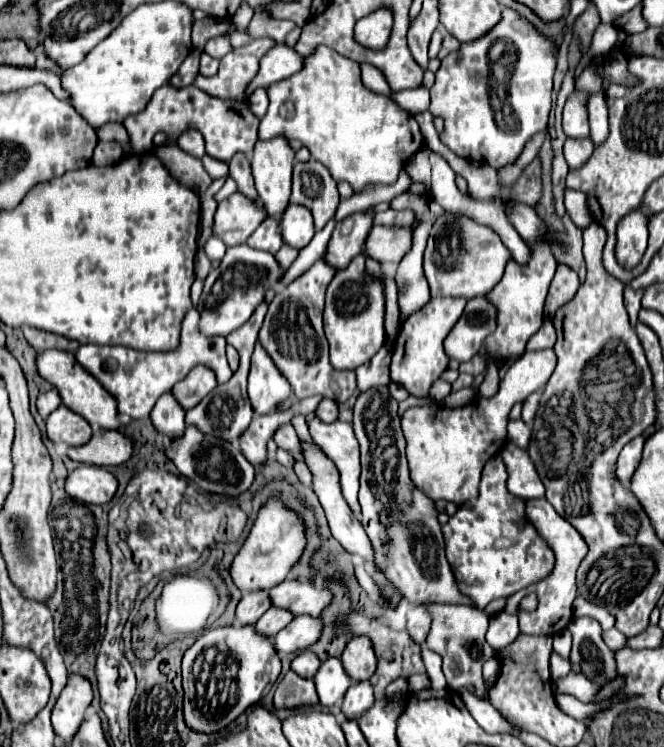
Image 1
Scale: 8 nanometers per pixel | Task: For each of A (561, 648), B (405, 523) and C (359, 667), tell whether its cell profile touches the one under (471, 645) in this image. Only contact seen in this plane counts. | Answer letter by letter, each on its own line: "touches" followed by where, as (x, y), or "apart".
A: apart
B: touches (454, 604)
C: apart

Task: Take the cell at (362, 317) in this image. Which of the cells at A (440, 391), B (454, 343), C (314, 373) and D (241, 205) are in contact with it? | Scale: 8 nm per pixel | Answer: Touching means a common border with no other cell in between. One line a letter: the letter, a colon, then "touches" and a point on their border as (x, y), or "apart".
A: apart
B: apart
C: touches (325, 333)
D: apart

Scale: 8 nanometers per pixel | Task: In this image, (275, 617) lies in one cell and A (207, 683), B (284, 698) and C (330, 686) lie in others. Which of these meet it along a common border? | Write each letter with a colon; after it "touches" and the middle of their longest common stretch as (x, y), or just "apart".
A: touches (262, 633)
B: apart
C: apart

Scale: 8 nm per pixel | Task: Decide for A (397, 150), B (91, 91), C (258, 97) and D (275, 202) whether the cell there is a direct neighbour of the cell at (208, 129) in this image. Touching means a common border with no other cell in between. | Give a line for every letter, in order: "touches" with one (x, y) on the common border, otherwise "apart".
A: touches (257, 129)
B: touches (147, 103)
C: touches (252, 111)
D: touches (253, 147)

